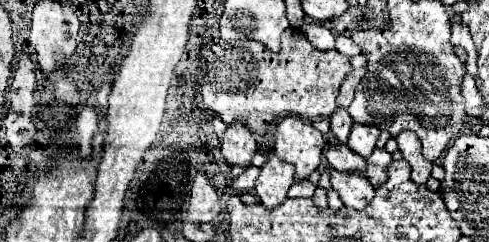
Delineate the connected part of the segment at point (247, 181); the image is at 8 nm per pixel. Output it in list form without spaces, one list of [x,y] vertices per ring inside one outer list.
[[[248,166],[248,168],[236,178],[234,188],[236,188],[240,194],[244,194],[244,192],[254,194],[254,182],[256,182],[258,174],[260,174],[260,168],[256,168],[256,166]]]

